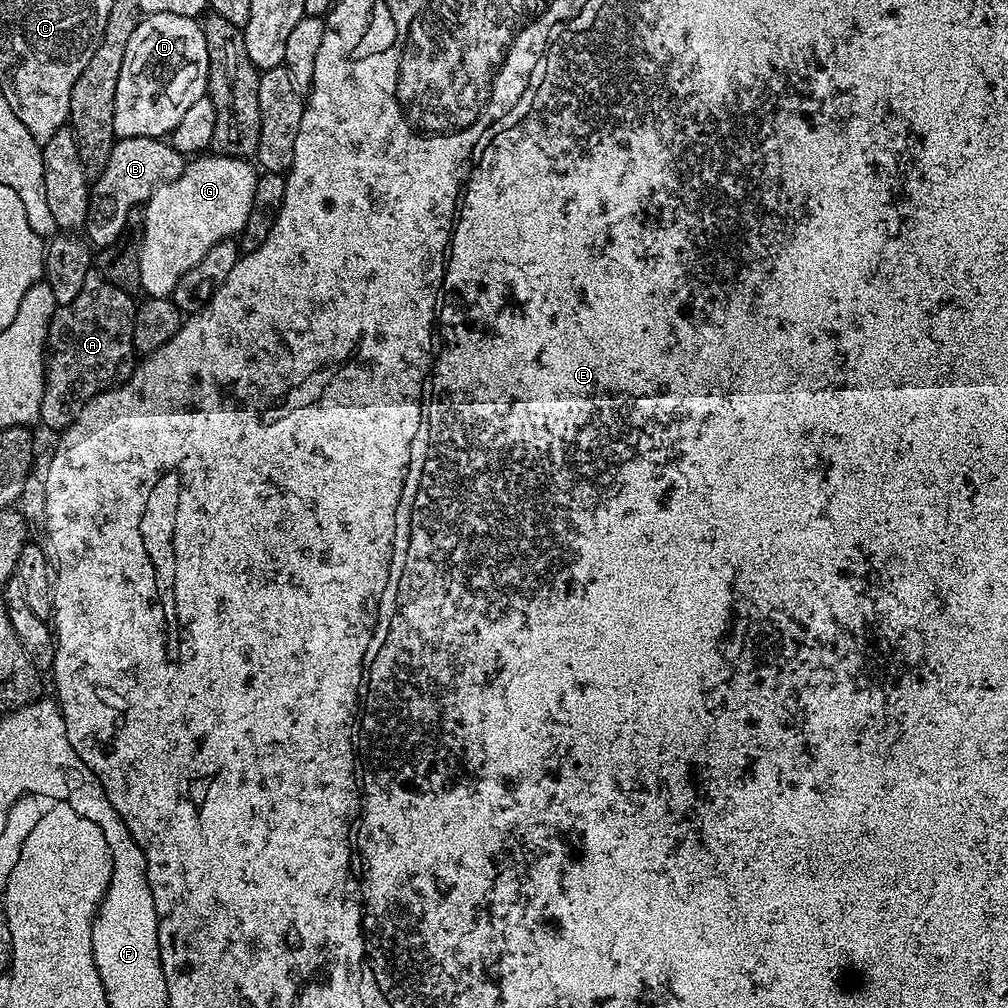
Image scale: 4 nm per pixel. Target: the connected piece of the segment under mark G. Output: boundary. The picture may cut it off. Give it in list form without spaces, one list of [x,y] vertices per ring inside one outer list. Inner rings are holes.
[[[200,154],[185,163],[182,174],[178,178],[168,180],[152,191],[148,203],[143,205],[144,236],[139,237],[140,250],[140,288],[145,297],[171,297],[174,286],[178,286],[178,278],[186,274],[202,258],[206,258],[206,250],[210,246],[221,244],[223,240],[235,237],[243,232],[246,218],[250,218],[250,206],[254,202],[254,186],[258,168],[251,159],[242,156],[218,156]]]

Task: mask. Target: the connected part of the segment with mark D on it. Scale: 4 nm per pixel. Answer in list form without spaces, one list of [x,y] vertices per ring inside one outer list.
[[[182,14],[145,15],[138,30],[130,34],[126,58],[122,58],[122,74],[118,74],[118,90],[114,98],[114,130],[121,140],[154,136],[167,137],[185,117],[186,110],[208,91],[208,55],[206,38],[199,19]]]

